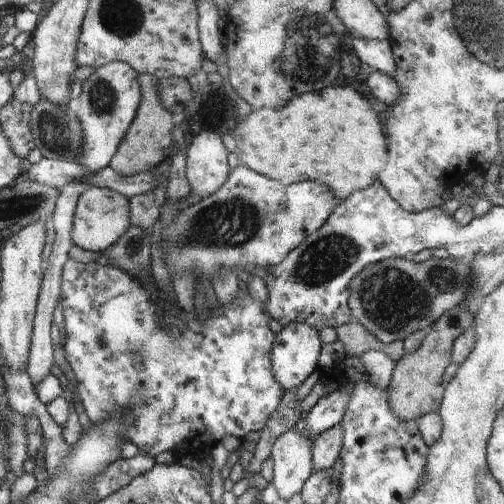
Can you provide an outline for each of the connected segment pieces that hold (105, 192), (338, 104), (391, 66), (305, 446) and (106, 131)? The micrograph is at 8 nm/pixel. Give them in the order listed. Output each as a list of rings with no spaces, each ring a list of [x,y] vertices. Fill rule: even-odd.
[[[88,186],[88,190],[79,196],[78,206],[75,207],[71,236],[80,248],[103,252],[111,247],[116,240],[119,240],[131,225],[130,200],[123,193],[107,188]]]
[[[326,86],[320,92],[306,92],[292,98],[284,108],[278,110],[255,108],[237,124],[233,134],[237,142],[237,157],[240,164],[266,178],[276,179],[286,185],[302,181],[319,182],[331,188],[339,201],[346,200],[352,192],[380,182],[380,172],[388,162],[383,112],[379,106],[378,110],[382,114],[380,122],[368,100],[364,100],[352,88],[340,86]]]
[[[348,36],[349,46],[358,54],[362,62],[368,63],[374,71],[387,74],[390,77],[396,72],[396,60],[387,40],[366,40]]]
[[[288,430],[274,441],[271,459],[274,470],[272,484],[282,500],[288,500],[301,492],[308,477],[313,473],[313,438]]]
[[[115,61],[94,69],[94,73],[83,82],[82,92],[75,103],[78,120],[84,132],[84,154],[81,164],[92,174],[109,166],[120,143],[126,138],[131,124],[135,122],[139,104],[142,102],[136,72],[130,64]]]

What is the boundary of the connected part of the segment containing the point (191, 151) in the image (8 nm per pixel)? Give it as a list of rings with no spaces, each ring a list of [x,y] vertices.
[[[212,130],[201,131],[188,143],[185,168],[191,194],[210,196],[226,182],[231,171],[228,154],[220,136]]]

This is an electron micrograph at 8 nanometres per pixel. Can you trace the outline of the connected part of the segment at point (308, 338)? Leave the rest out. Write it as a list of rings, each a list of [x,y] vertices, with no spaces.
[[[290,322],[288,325],[284,325],[281,331],[275,335],[271,350],[272,370],[278,384],[285,391],[298,389],[310,374],[320,370],[318,365],[322,345],[318,331],[312,328],[309,322]]]

